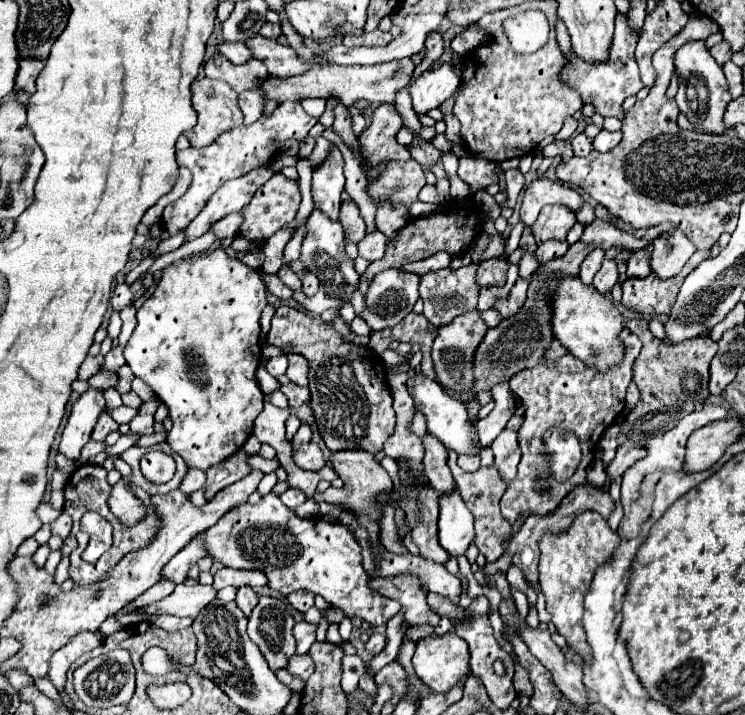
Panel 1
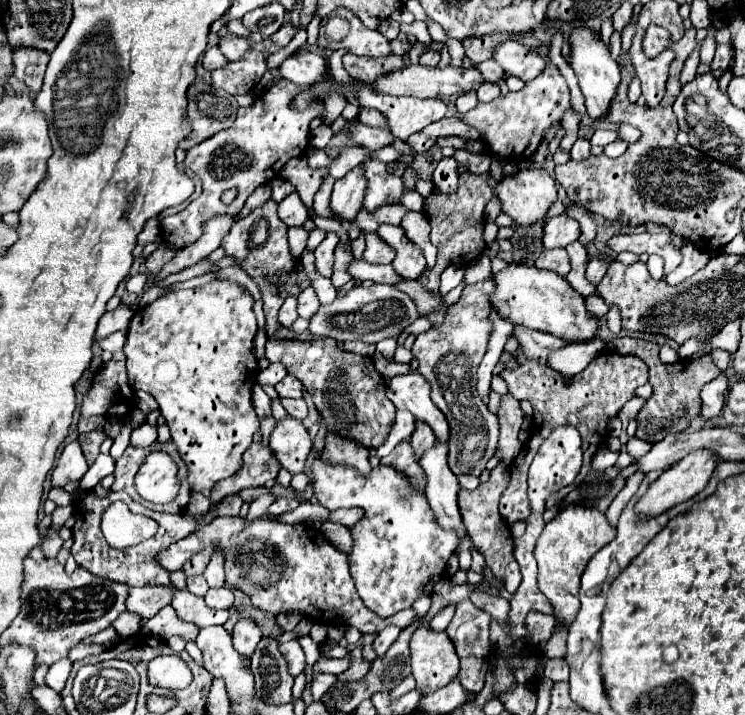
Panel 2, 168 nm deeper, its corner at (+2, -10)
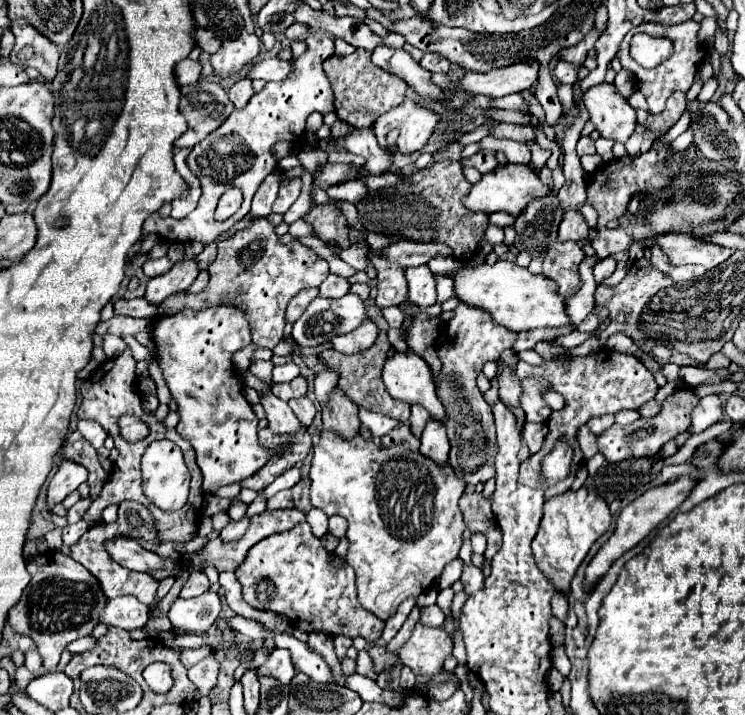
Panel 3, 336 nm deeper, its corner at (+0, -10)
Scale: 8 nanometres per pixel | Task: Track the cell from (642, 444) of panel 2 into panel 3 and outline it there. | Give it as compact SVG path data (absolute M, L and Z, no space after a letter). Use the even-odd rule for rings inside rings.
M712 394L712 396L704 396L700 398L700 402L694 406L692 410L692 424L688 430L680 432L674 440L678 446L682 446L692 434L700 434L706 428L710 428L712 424L716 424L722 418L722 400L720 396Z

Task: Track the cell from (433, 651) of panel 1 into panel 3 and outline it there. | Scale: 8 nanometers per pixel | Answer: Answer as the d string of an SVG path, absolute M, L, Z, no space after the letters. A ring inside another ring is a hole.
M416 624L410 640L398 650L398 658L412 668L416 676L434 676L442 670L444 660L452 656L452 636L444 628Z

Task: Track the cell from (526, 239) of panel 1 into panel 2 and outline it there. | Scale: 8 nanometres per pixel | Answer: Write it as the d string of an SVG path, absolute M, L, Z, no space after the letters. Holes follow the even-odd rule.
M534 222L530 226L516 226L514 236L510 238L510 242L514 246L514 250L512 250L514 262L532 266L536 262L538 254L544 250L542 234L544 234L544 222Z

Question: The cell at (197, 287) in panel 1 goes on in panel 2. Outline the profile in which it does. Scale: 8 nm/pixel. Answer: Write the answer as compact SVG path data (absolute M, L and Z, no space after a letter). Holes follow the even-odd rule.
M212 280L206 286L192 290L174 290L144 310L138 310L130 322L128 342L124 354L128 358L128 378L134 390L152 394L160 406L162 416L172 434L180 456L190 474L192 490L212 490L222 478L230 478L242 468L242 454L252 444L254 432L260 428L252 406L252 386L260 374L258 360L252 352L252 338L256 334L256 314L252 310L252 296L234 282Z

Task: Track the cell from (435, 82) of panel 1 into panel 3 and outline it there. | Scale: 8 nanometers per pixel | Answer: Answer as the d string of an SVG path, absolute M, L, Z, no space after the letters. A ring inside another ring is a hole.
M406 98L400 106L384 112L376 124L374 124L374 134L380 142L380 146L386 146L384 144L384 138L390 130L398 128L400 130L400 136L398 136L398 150L402 154L410 154L410 152L416 152L420 150L428 138L432 136L434 128L438 126L440 122L440 114L430 110L430 108L424 108L416 102L412 102L410 98Z

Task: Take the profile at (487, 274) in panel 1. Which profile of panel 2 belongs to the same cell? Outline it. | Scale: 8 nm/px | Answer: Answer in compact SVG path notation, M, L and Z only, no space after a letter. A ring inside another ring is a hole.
M488 278L484 282L466 286L462 290L460 300L446 310L444 322L440 326L434 326L432 330L428 330L424 334L418 334L416 342L412 346L412 354L420 362L418 372L432 386L432 402L442 410L442 414L448 420L448 426L450 426L448 464L450 464L450 470L456 476L460 476L460 474L480 476L482 470L486 468L486 462L496 454L496 448L498 448L498 418L496 418L496 414L492 414L488 410L488 406L478 398L478 392L474 390L476 370L478 370L478 366L480 366L480 362L486 354L490 332L492 332L492 322L490 322L490 278Z

